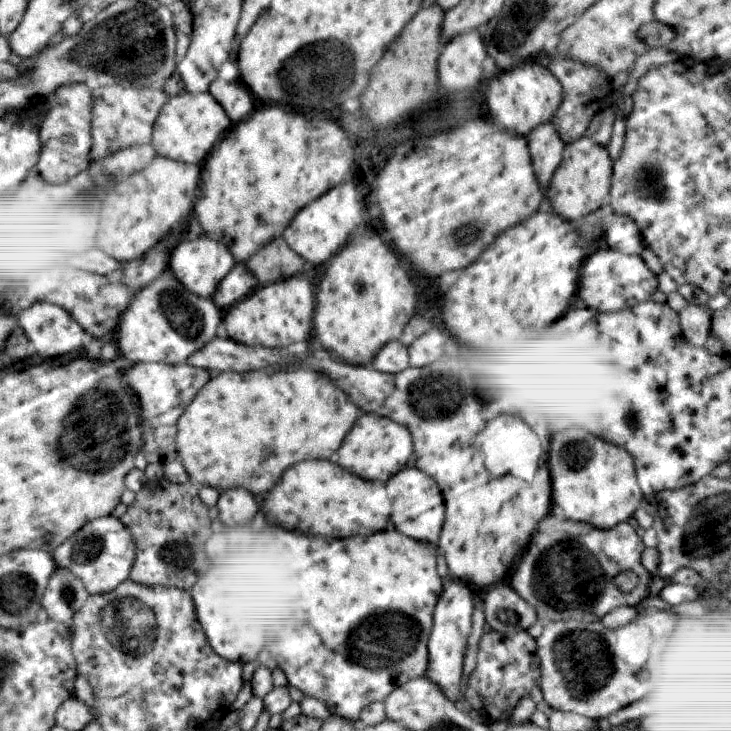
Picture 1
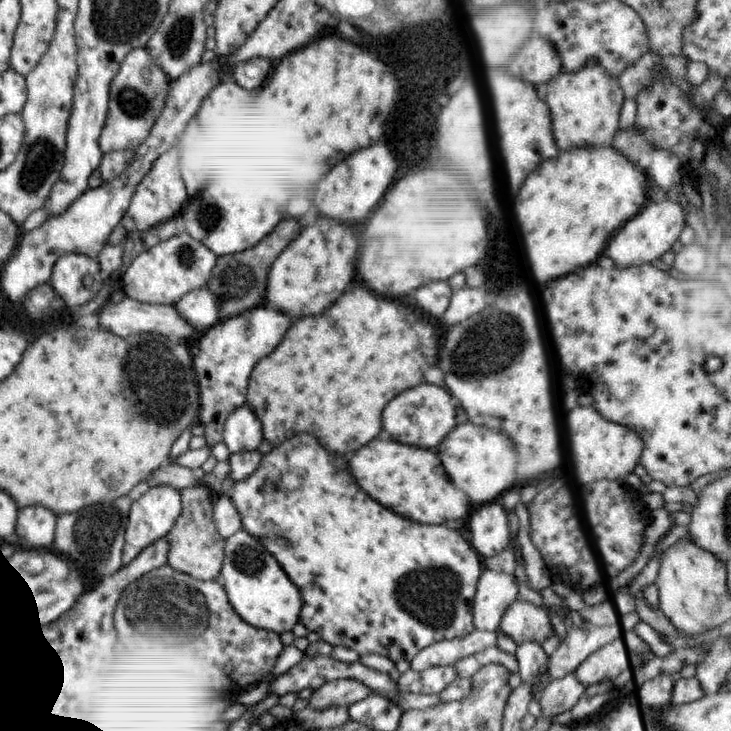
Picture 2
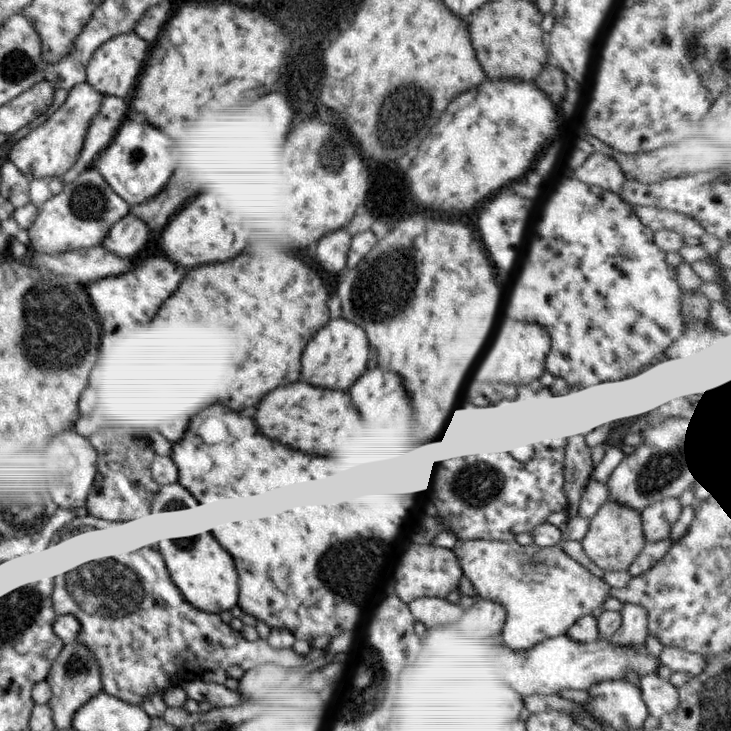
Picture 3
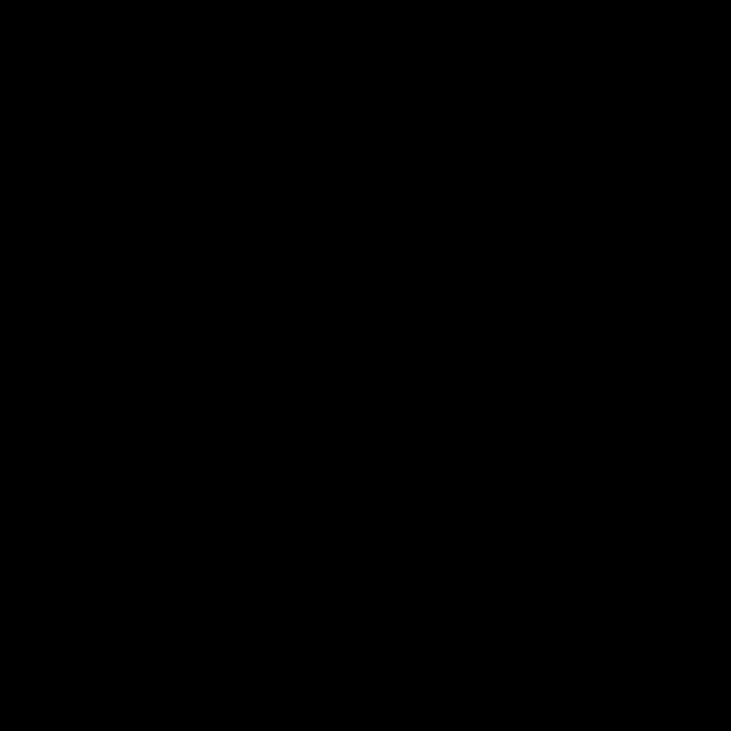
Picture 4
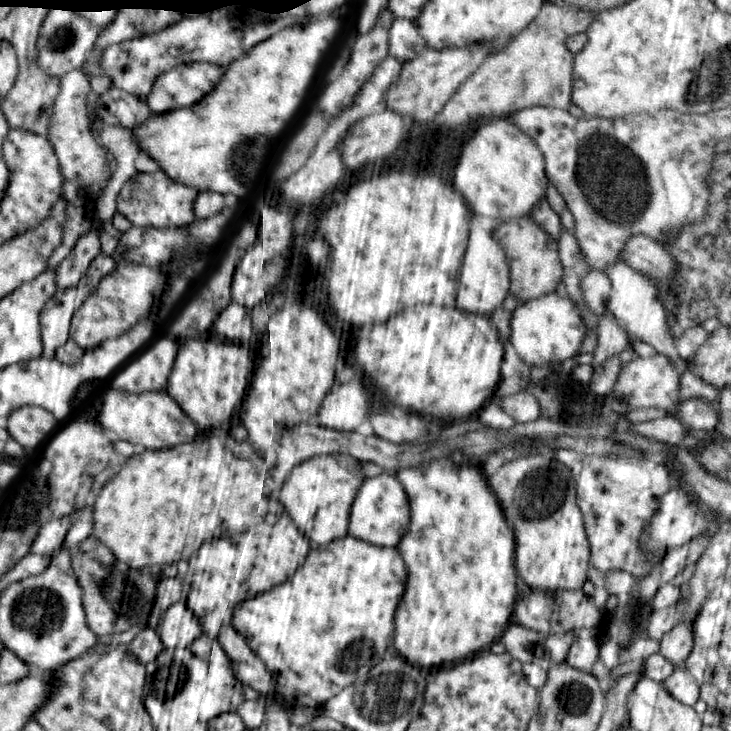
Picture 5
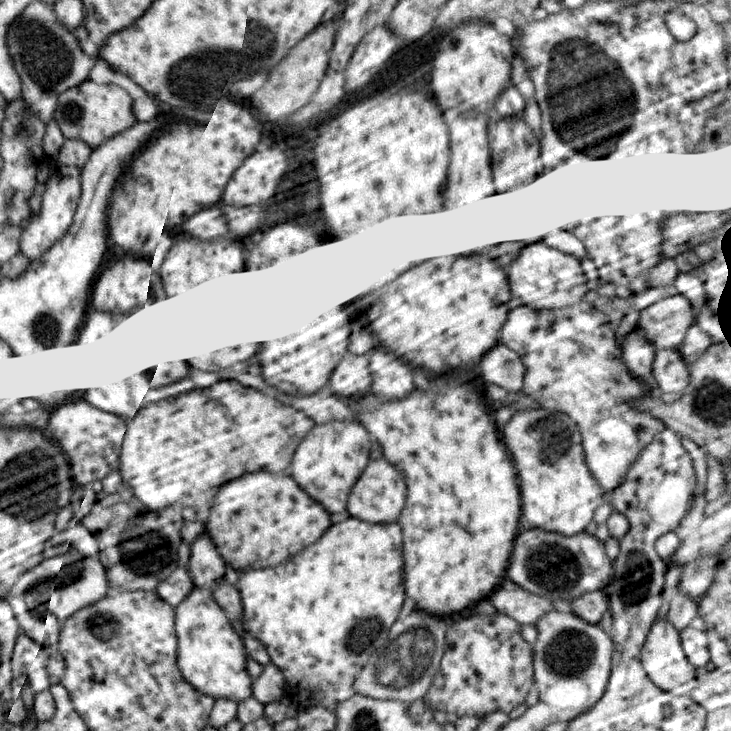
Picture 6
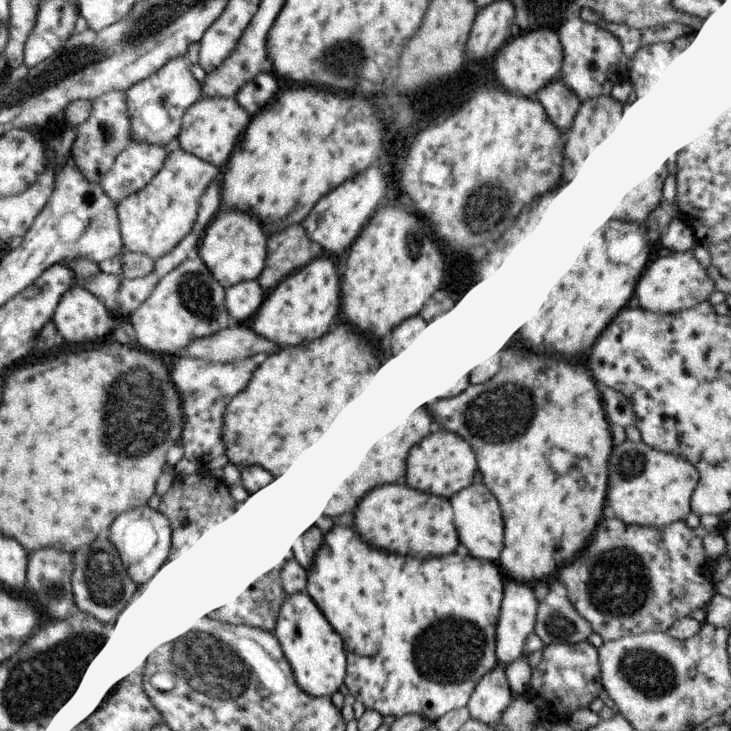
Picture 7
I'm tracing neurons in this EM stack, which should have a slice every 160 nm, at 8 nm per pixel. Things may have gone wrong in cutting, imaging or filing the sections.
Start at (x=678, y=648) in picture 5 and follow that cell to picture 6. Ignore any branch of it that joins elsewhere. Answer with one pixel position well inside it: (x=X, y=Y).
(x=694, y=580)

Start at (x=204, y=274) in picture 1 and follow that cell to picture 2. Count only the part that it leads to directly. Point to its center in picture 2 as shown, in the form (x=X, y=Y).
(x=242, y=205)

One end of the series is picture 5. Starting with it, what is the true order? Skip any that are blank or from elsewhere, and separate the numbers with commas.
5, 6, 1, 7, 3, 2

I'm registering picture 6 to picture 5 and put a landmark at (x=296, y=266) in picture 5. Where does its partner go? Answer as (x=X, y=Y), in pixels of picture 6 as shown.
(x=288, y=205)

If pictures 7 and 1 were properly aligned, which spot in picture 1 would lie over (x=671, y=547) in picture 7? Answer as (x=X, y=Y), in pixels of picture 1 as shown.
(x=606, y=536)

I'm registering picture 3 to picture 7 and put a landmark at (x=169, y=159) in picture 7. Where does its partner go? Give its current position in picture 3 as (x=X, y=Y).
(x=77, y=93)

